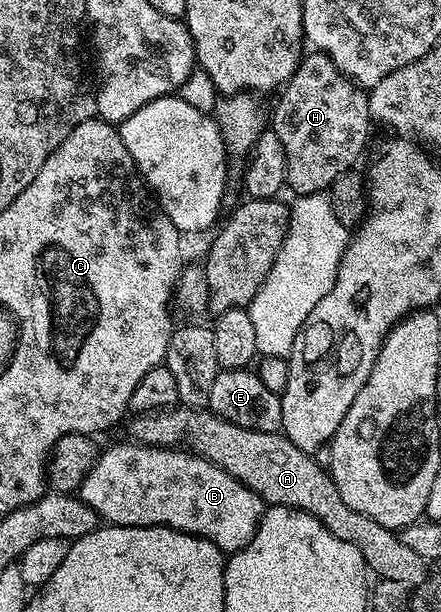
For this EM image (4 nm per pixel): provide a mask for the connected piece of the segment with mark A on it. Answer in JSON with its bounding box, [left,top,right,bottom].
[128,406,425,585]

